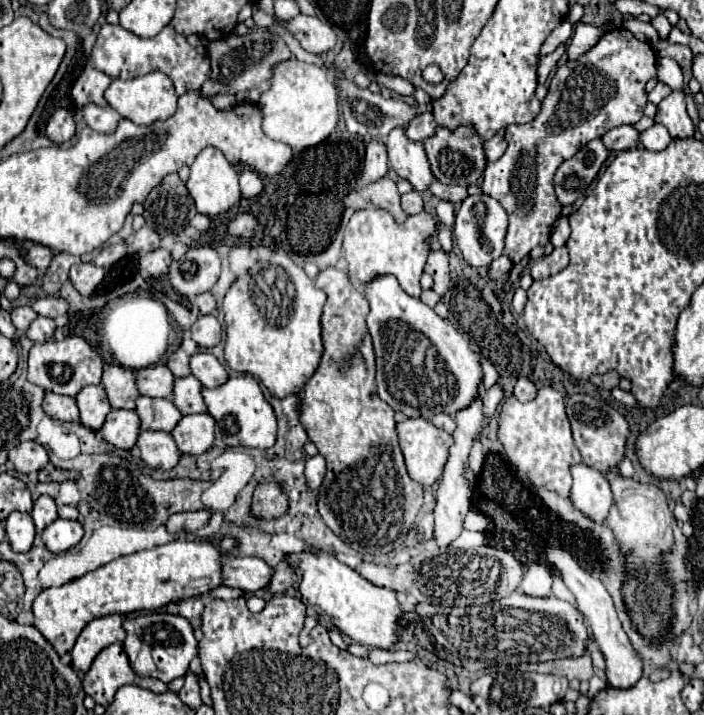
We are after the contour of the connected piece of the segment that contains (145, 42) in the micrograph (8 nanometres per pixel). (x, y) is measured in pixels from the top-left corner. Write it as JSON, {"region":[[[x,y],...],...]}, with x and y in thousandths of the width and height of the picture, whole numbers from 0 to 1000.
{"region":[[[151,32],[136,52],[131,69],[131,85],[136,97],[148,99],[159,110],[190,110],[216,99],[230,99],[247,113],[253,133],[261,133],[267,127],[281,127],[287,116],[295,110],[295,99],[298,99],[295,77],[284,77],[276,66],[267,63],[264,52],[250,46],[241,35],[236,35],[222,52],[202,55],[173,41],[170,35]]]}

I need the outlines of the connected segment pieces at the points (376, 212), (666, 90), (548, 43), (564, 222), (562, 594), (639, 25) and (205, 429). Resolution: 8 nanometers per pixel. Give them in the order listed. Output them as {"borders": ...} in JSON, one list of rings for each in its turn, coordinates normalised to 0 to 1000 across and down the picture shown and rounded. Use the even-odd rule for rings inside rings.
{"borders":[[[[511,292],[500,301],[491,315],[489,329],[489,359],[494,365],[494,385],[503,399],[517,399],[537,382],[557,382],[563,385],[571,404],[585,413],[597,415],[597,385],[602,379],[611,343],[608,334],[616,329],[619,312],[616,303],[605,295],[594,301],[582,301],[571,315],[565,315],[557,301],[545,292]]],[[[935,113],[935,116],[932,116],[932,122],[920,130],[920,141],[926,141],[929,147],[935,147],[946,133],[952,133],[952,127],[955,127],[955,124],[952,124],[946,116]]],[[[798,29],[798,32],[778,49],[778,55],[773,57],[773,63],[770,63],[770,77],[781,77],[795,60],[804,60],[804,57],[810,55],[810,49],[813,49],[813,32],[810,32],[810,29]]],[[[793,303],[793,306],[787,309],[787,315],[784,315],[784,323],[781,323],[781,340],[784,340],[787,345],[798,345],[798,343],[804,343],[807,331],[810,331],[807,306],[804,306],[804,303]]],[[[787,804],[787,821],[784,821],[784,829],[787,829],[790,835],[795,835],[795,838],[804,838],[804,841],[815,841],[813,829],[807,829],[804,818],[798,815],[798,810],[795,810],[793,804]]],[[[886,24],[886,32],[884,32],[884,38],[886,41],[892,41],[895,46],[901,46],[901,52],[903,55],[912,55],[912,57],[923,57],[923,63],[929,63],[935,55],[938,55],[938,49],[935,49],[935,43],[923,35],[923,32],[912,32],[912,29],[906,29],[906,27],[901,27],[901,24]]],[[[295,578],[261,580],[241,608],[247,611],[256,634],[284,636],[304,620],[304,583]]]]}

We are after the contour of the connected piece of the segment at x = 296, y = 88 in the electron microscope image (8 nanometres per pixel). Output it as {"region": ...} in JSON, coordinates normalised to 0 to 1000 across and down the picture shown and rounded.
{"region":[[[409,83],[392,88],[386,99],[386,116],[369,133],[369,155],[375,161],[372,180],[389,194],[412,203],[418,211],[432,211],[457,200],[480,172],[480,133],[472,119],[472,105],[452,91],[426,88],[423,83]]]}

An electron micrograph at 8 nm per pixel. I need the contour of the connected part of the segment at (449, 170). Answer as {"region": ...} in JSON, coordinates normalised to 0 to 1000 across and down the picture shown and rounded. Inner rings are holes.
{"region":[[[619,178],[619,186],[611,194],[602,194],[602,208],[605,208],[608,225],[611,225],[616,250],[631,259],[665,262],[688,242],[690,220],[688,220],[688,208],[685,208],[685,194],[679,192],[679,186],[670,178],[651,178],[645,183]]]}

